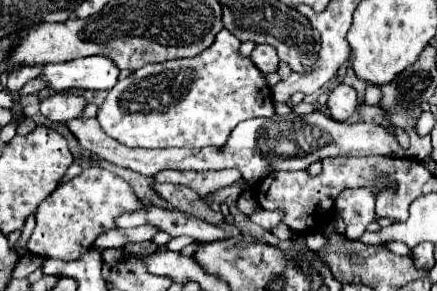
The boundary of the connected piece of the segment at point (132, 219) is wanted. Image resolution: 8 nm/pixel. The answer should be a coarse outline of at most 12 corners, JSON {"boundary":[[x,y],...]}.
{"boundary":[[146,207],[118,227],[154,225],[170,237],[202,243],[230,239],[220,227],[180,211]]}

